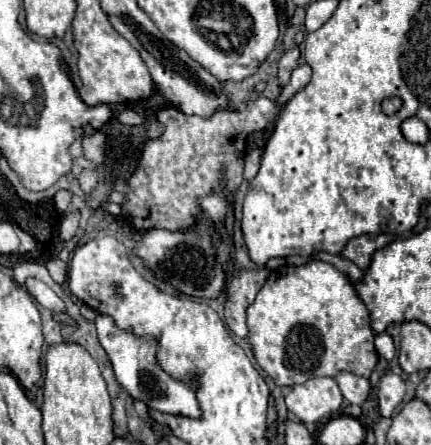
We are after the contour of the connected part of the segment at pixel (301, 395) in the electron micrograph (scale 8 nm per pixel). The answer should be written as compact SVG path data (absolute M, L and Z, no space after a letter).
M311 378L303 384L291 386L285 396L289 412L297 416L303 424L327 422L341 410L343 396L333 378Z

